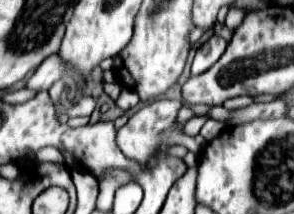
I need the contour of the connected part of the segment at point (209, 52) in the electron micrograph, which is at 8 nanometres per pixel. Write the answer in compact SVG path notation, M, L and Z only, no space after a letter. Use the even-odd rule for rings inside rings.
M211 36L205 44L201 44L201 48L197 50L195 58L193 58L193 66L191 66L191 74L197 76L205 70L209 70L225 52L227 48L227 42L219 36Z

